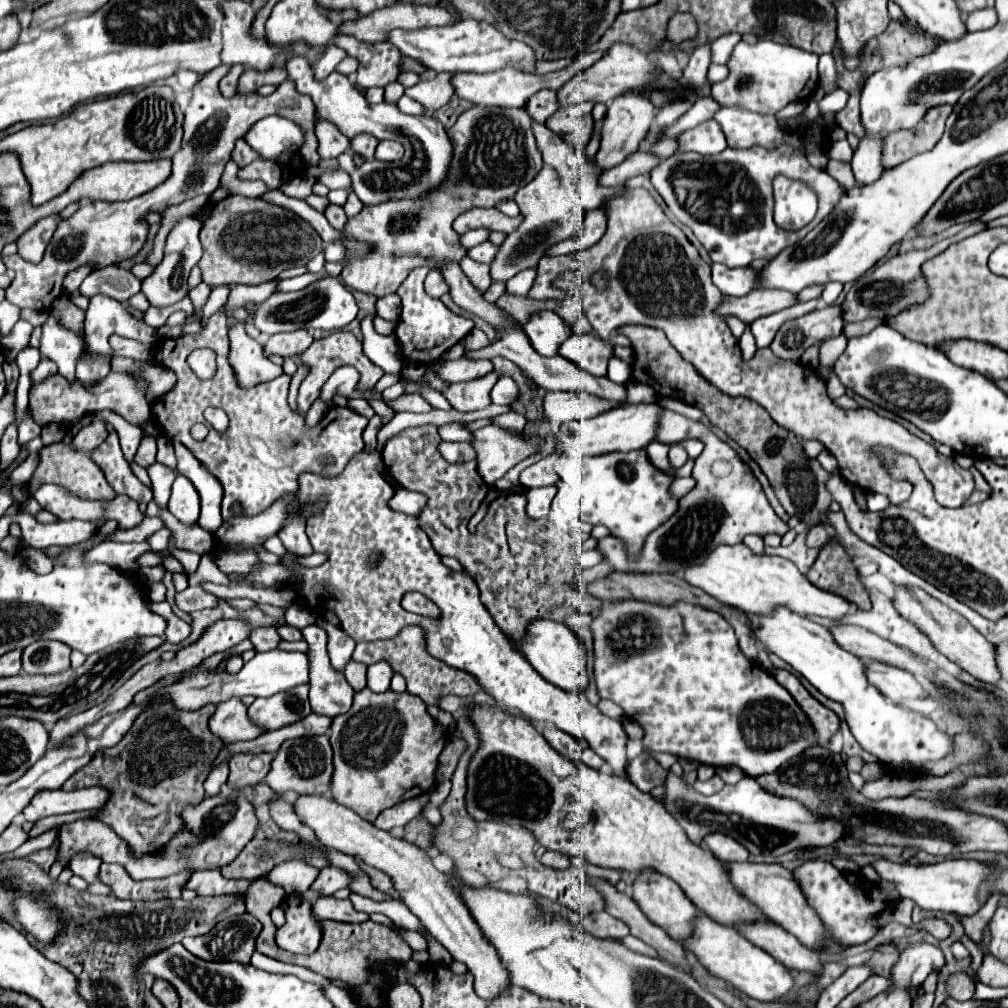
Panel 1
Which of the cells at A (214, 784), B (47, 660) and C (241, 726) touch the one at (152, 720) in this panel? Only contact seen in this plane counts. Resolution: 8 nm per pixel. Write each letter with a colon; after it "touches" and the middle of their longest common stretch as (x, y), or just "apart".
A: touches (205, 781)
B: apart
C: touches (211, 730)

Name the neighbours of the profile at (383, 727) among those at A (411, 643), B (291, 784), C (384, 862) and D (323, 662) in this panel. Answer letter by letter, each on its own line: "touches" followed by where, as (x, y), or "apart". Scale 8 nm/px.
A: touches (417, 697)
B: touches (332, 762)
C: touches (350, 809)
D: touches (349, 709)

